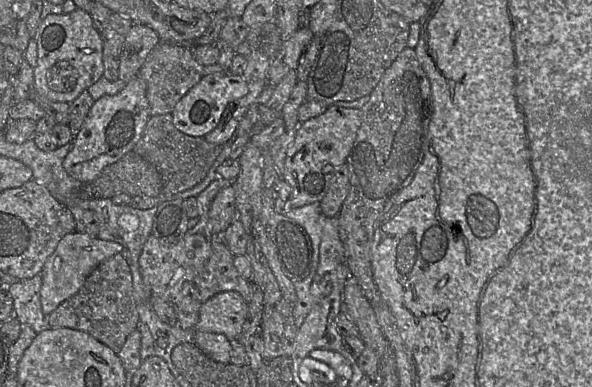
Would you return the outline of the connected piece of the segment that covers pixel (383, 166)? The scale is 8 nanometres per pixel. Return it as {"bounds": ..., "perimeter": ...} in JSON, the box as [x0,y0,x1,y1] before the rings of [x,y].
{"bounds":[337,47,433,305],"perimeter":[[[406,47],[398,55],[383,74],[361,111],[362,123],[346,159],[350,177],[349,193],[337,216],[337,224],[350,276],[357,281],[365,297],[374,305],[383,304],[374,283],[371,266],[371,244],[375,224],[390,209],[398,194],[412,181],[420,167],[426,152],[429,125],[433,114],[430,82],[417,58],[415,49]]]}

